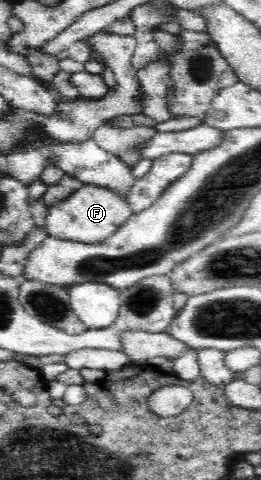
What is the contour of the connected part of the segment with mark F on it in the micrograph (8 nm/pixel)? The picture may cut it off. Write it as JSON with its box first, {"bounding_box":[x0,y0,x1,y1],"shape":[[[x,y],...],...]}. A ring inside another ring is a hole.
{"bounding_box":[46,184,133,246],"shape":[[[82,184],[77,192],[73,192],[71,198],[48,209],[46,232],[49,237],[57,240],[98,246],[115,234],[131,218],[131,215],[133,211],[125,198],[120,198],[106,188]]]}

